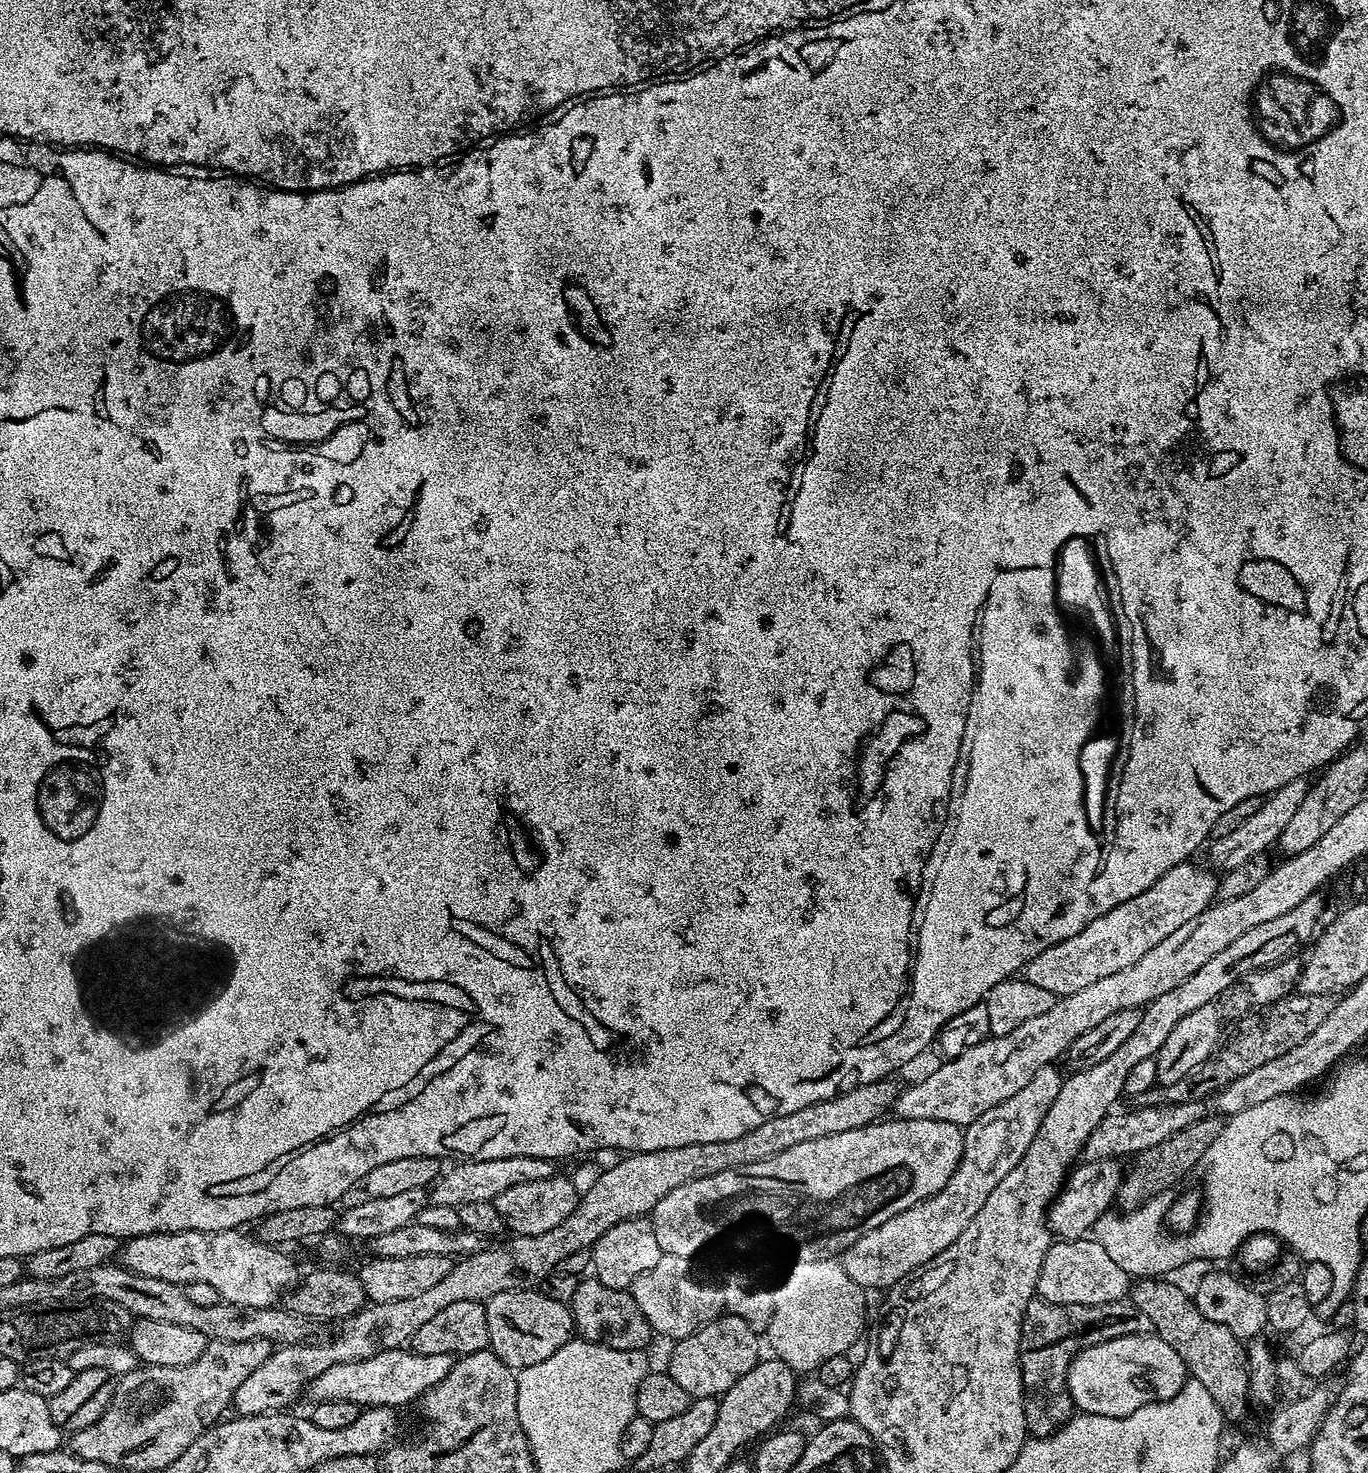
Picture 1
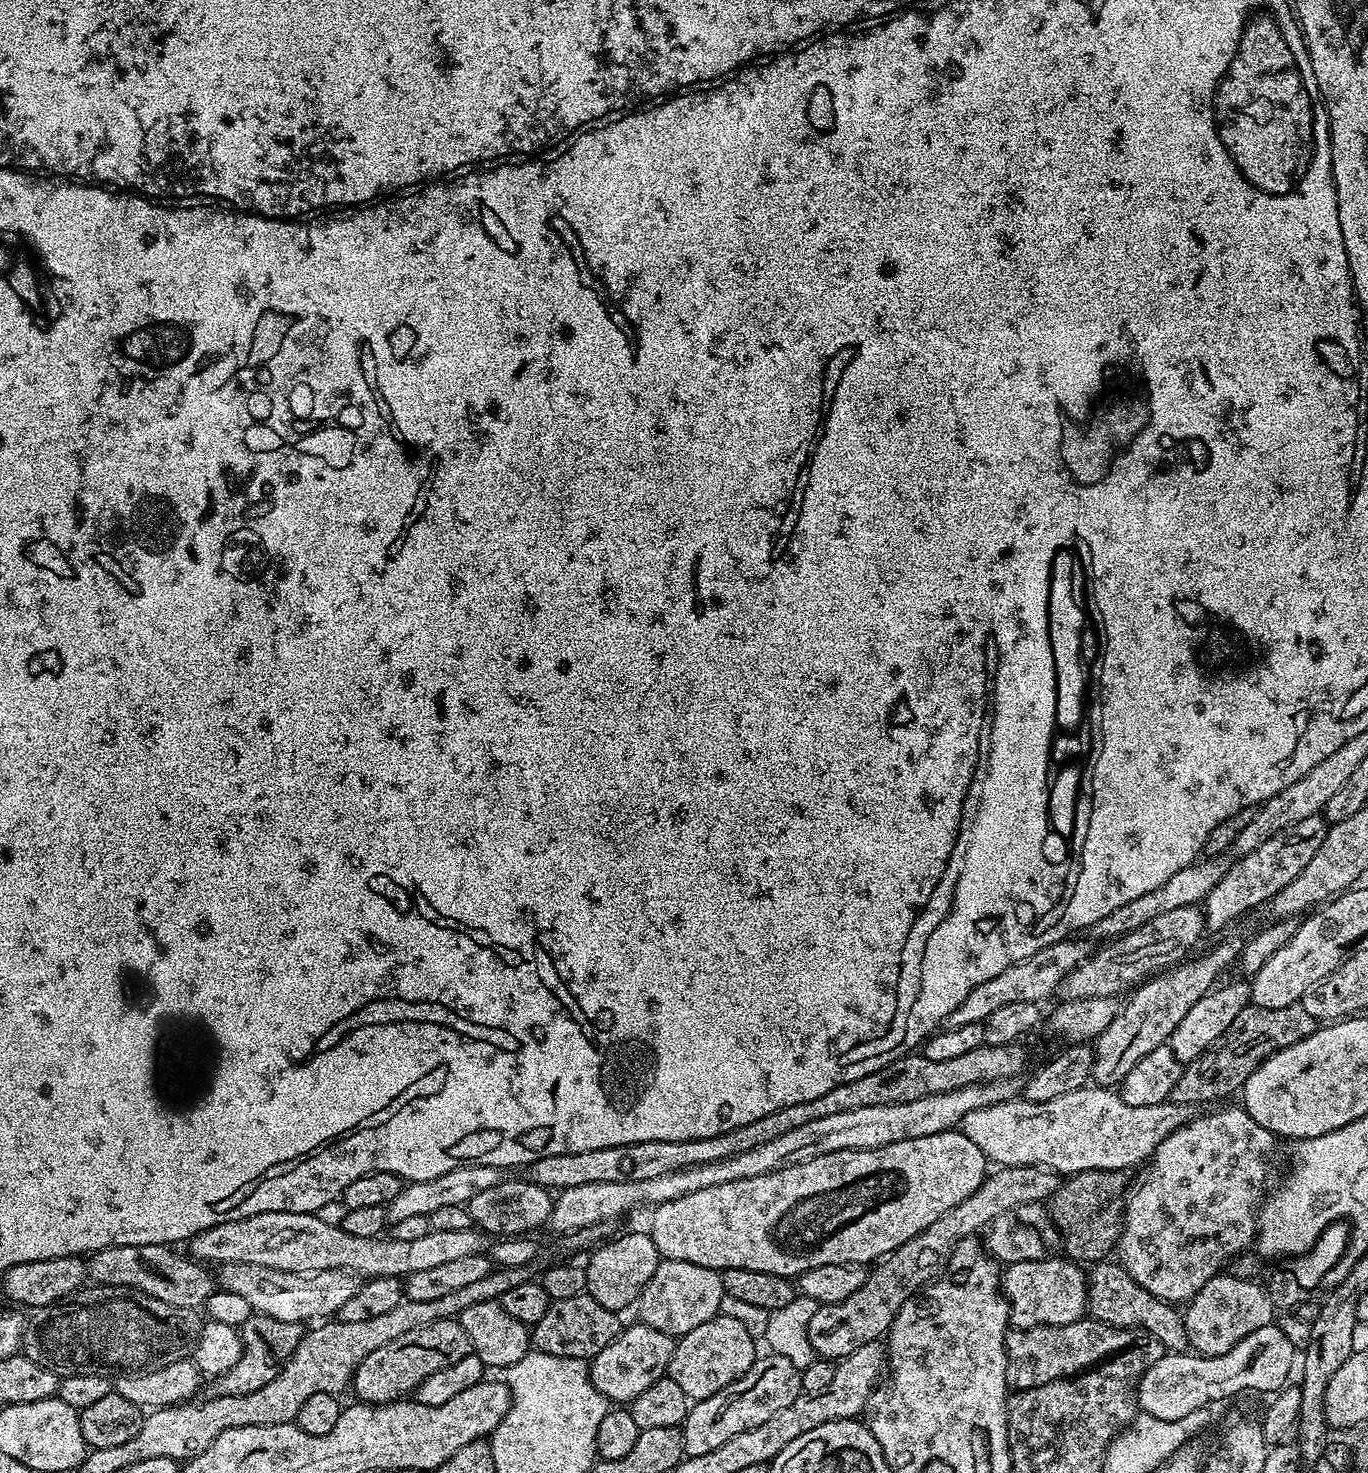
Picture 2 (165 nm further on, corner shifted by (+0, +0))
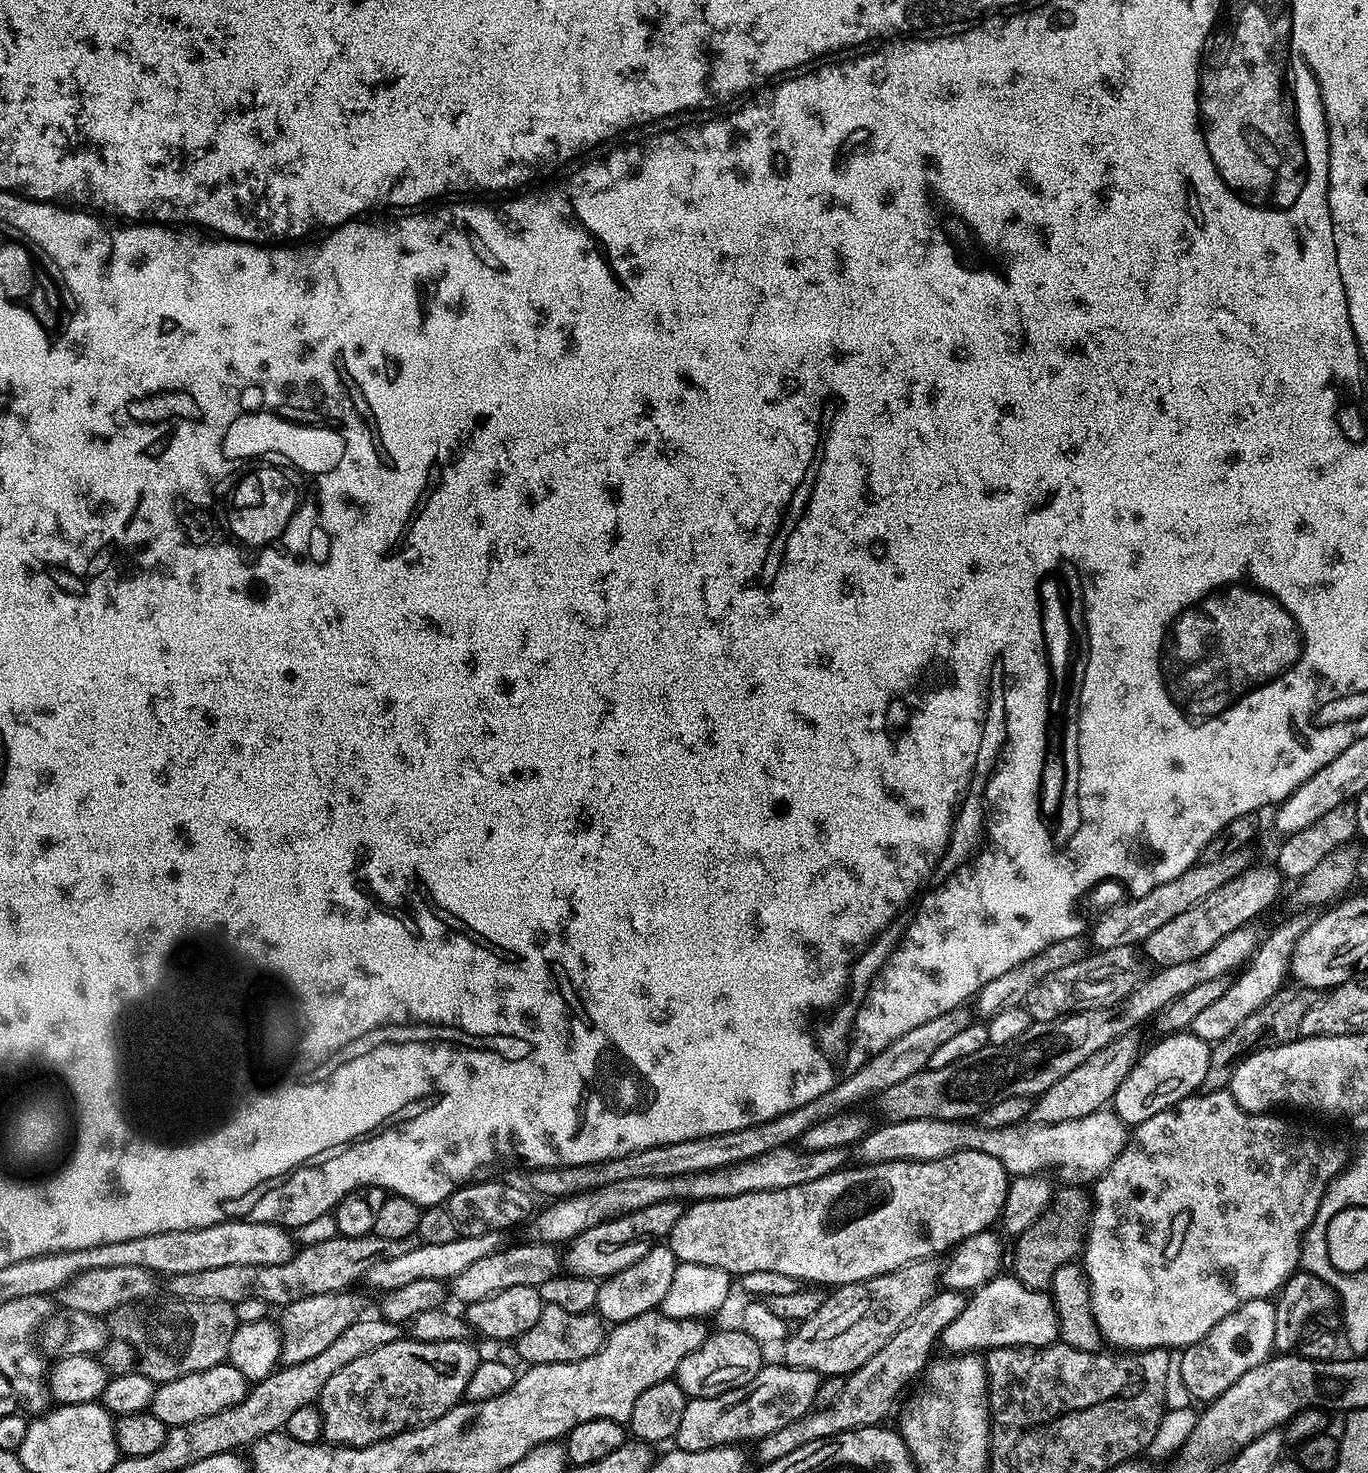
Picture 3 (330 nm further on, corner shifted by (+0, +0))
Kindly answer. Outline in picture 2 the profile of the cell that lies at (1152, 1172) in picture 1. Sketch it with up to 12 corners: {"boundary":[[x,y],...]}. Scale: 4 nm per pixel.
{"boundary":[[1074,1172],[1050,1197],[1062,1252],[1113,1255],[1130,1188],[1124,1172]]}

